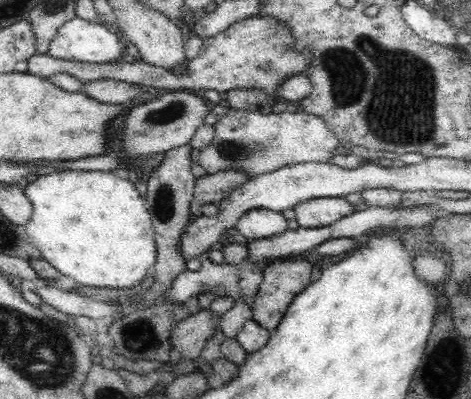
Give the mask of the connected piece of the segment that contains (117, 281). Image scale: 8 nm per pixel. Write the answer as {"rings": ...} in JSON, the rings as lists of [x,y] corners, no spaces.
{"rings":[[[61,171],[60,173],[49,173],[49,175],[31,177],[22,184],[25,196],[29,198],[33,207],[31,219],[26,223],[25,230],[31,244],[37,248],[43,258],[61,275],[71,277],[75,283],[91,287],[111,287],[111,289],[129,289],[137,285],[145,276],[147,269],[156,262],[155,231],[152,225],[151,216],[147,210],[143,197],[137,191],[134,183],[128,181],[127,177],[118,177],[112,171]]]}

